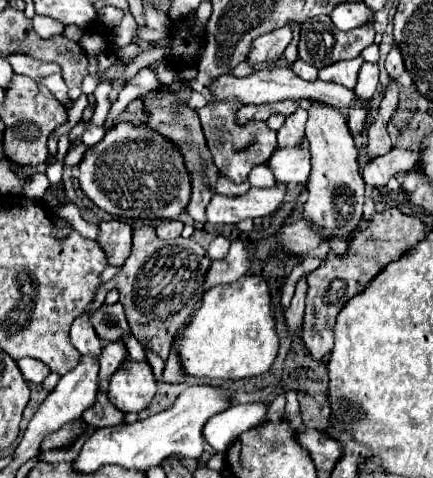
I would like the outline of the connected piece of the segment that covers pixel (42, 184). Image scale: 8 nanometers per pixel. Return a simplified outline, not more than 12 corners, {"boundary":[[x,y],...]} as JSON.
{"boundary":[[45,173],[28,177],[23,196],[42,199],[50,182]]}

